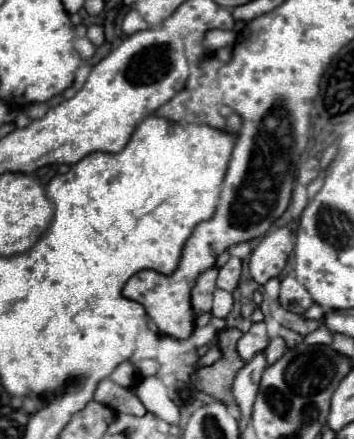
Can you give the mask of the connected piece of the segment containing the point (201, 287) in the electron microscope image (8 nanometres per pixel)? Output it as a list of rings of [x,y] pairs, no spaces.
[[[209,268],[197,276],[195,286],[191,290],[191,304],[195,310],[203,310],[203,312],[211,310],[211,296],[217,288],[215,280],[217,280],[217,268]]]

